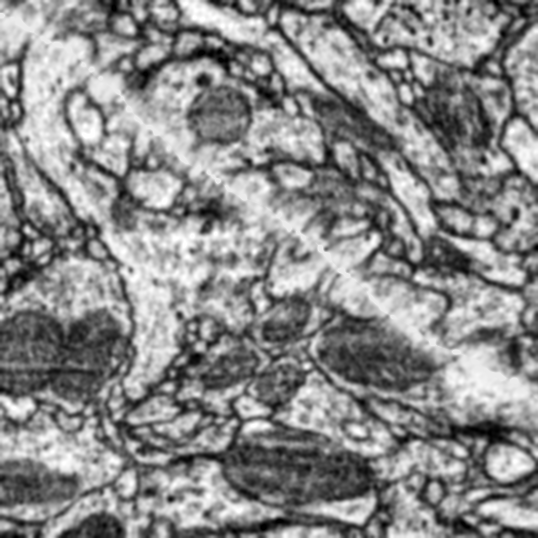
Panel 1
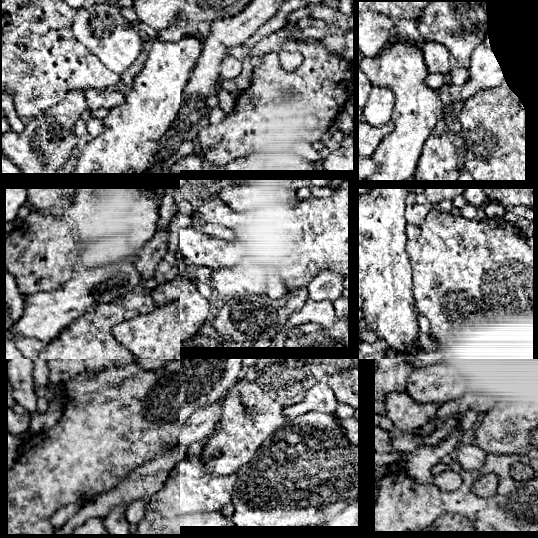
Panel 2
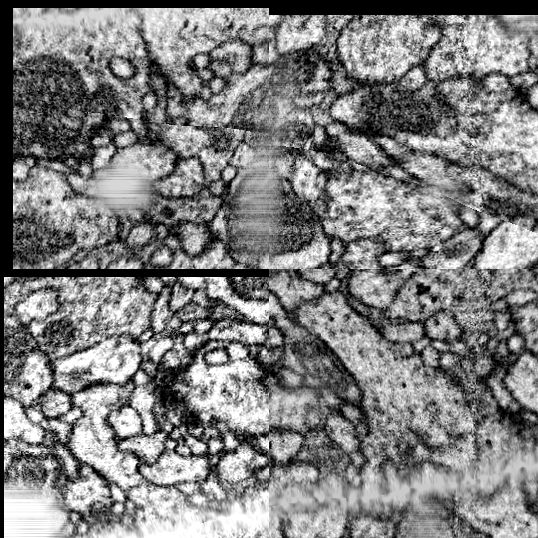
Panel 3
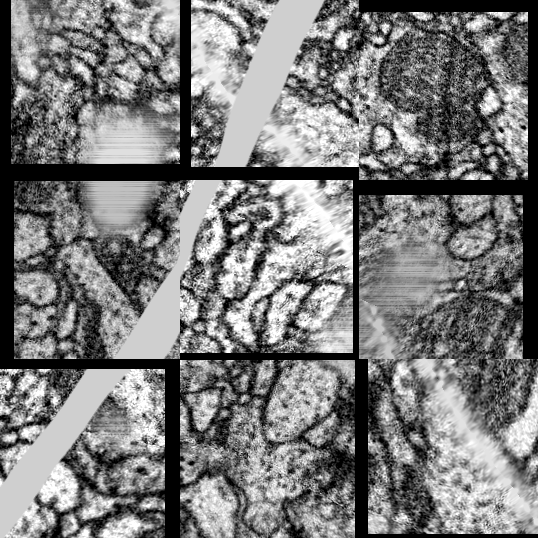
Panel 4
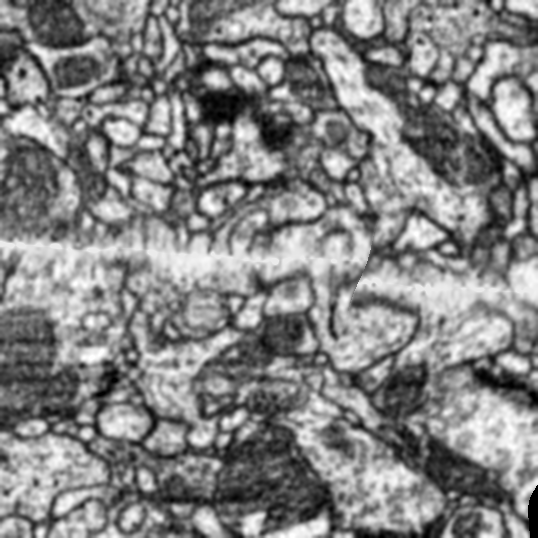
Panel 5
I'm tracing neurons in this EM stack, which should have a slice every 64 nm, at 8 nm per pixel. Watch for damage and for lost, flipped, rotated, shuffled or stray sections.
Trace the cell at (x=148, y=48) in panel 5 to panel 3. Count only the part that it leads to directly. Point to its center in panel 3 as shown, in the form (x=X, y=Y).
(x=160, y=319)

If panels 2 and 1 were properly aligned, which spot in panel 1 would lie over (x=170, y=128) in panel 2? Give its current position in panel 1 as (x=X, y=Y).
(x=345, y=108)

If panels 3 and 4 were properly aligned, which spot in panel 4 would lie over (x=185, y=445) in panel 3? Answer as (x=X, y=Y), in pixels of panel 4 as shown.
(x=207, y=122)

